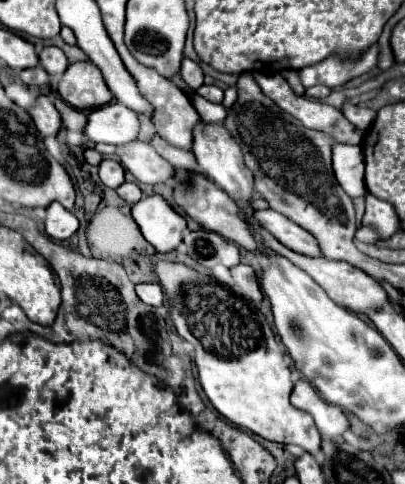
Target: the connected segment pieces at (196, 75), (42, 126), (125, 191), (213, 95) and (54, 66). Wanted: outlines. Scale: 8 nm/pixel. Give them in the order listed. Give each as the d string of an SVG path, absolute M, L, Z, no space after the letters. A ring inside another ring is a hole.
M185 58L185 60L181 62L181 78L183 78L193 90L197 90L197 88L203 84L203 71L193 60Z
M39 96L35 106L31 106L29 110L29 116L33 118L39 134L45 138L45 136L53 136L59 132L61 128L61 116L59 112L55 110L53 102L49 96Z
M131 182L121 184L121 186L117 188L117 194L119 194L123 200L127 200L129 204L135 204L137 200L143 198L143 192L139 190L139 186L137 186L137 184L131 184Z
M203 84L199 90L197 90L197 94L201 94L203 98L207 98L207 100L211 100L211 102L223 102L223 90L221 88L217 88L217 86L207 86L207 84Z
M45 46L39 52L39 64L43 66L43 70L49 76L63 74L67 70L67 58L65 58L65 54L57 46Z

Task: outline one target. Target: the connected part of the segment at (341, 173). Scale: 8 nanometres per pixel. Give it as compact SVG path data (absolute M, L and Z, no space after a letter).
M335 144L333 146L333 172L341 188L351 198L363 198L367 194L363 182L363 150L361 146Z

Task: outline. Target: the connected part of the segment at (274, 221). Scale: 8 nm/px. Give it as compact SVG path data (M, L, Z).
M267 208L267 210L257 210L255 220L259 220L259 224L287 248L299 254L307 254L307 256L321 256L317 240L307 230L291 222L287 216Z

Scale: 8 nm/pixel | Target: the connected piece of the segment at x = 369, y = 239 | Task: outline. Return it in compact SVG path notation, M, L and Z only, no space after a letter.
M361 224L361 226L357 228L355 238L357 238L359 242L365 242L365 244L377 244L377 242L381 240L379 234L375 234L375 228L373 228L373 226L365 226L365 224Z

